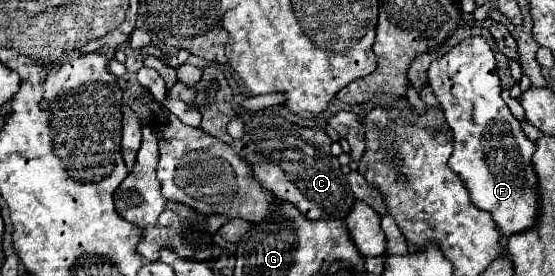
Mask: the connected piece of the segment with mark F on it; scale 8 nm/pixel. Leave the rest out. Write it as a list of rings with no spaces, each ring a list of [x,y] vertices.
[[[482,36],[466,38],[458,42],[448,54],[434,60],[428,68],[428,82],[434,88],[434,96],[444,108],[444,116],[448,126],[452,128],[454,152],[448,160],[448,166],[464,180],[472,202],[482,210],[488,210],[494,222],[504,230],[504,234],[516,234],[516,230],[524,230],[524,226],[532,226],[532,218],[536,216],[536,176],[532,174],[530,154],[536,150],[534,142],[526,138],[520,128],[520,122],[512,116],[510,108],[504,104],[500,96],[500,78],[496,74],[494,54],[488,42]]]

